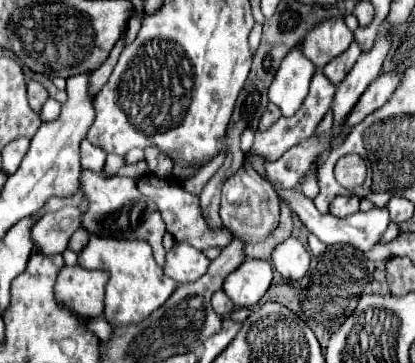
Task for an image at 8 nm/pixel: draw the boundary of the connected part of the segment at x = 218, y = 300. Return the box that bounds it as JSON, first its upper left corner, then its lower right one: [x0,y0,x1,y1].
[212,291,234,317]

